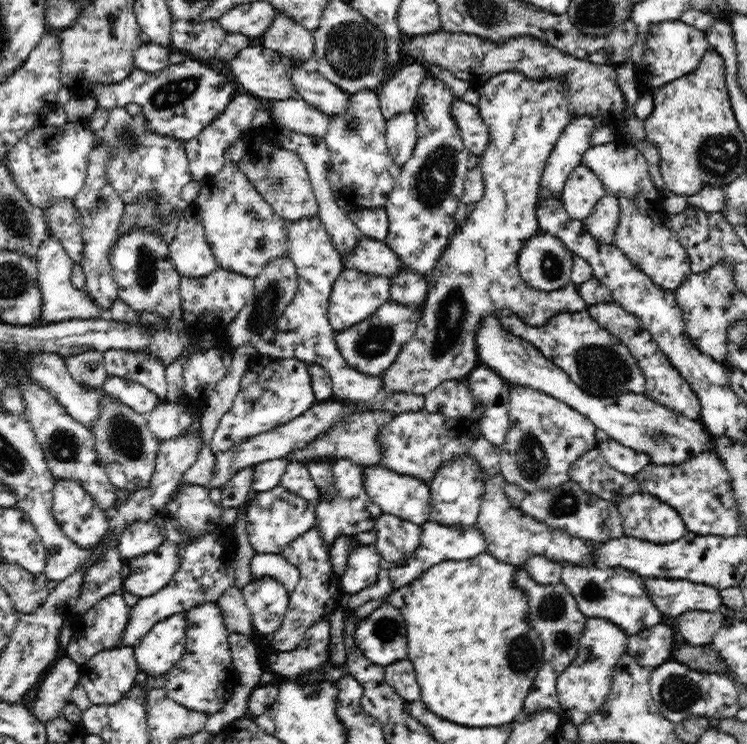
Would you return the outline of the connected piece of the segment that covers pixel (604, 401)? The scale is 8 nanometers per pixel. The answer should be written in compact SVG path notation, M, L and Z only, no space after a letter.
M496 313L486 316L478 324L475 343L480 364L491 368L510 386L514 384L527 386L557 398L584 415L586 419L590 419L590 423L598 430L604 430L610 438L622 446L632 448L636 452L645 452L649 456L650 464L664 466L682 464L688 458L696 458L698 454L714 451L714 436L699 420L684 418L682 414L658 404L646 394L626 392L608 398L598 398L588 394L574 384L564 370L558 368L535 346L504 330Z

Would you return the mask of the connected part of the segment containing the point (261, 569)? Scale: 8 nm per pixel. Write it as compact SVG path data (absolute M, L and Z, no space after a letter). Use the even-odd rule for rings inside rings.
M256 553L250 561L250 574L252 578L264 578L269 576L283 584L288 592L292 592L299 583L300 573L294 564L290 564L280 554Z

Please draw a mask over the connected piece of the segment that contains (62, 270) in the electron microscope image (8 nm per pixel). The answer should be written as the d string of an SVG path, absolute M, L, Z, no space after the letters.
M48 232L48 236L41 242L34 259L37 265L37 284L42 293L41 324L90 320L90 318L98 320L104 315L102 309L89 298L85 290L77 289L71 283L75 262L68 256L56 236Z

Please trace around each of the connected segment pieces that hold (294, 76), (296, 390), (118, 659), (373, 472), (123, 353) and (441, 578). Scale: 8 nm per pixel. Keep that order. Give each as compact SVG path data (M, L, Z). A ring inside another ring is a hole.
M301 66L290 71L290 82L308 104L330 117L340 116L350 104L350 94L324 78L318 71L309 72Z
M265 354L258 355L242 376L234 404L227 414L222 416L218 428L214 431L210 442L213 454L226 452L250 436L285 425L302 416L314 403L318 403L310 384L309 364L310 362L297 358L280 359Z
M132 647L104 650L79 666L79 682L94 705L111 705L132 690L140 677Z
M380 464L364 467L364 489L370 498L381 508L382 513L393 514L398 518L423 525L430 522L430 489L426 481L398 474Z
M110 349L103 352L103 365L110 377L120 377L144 385L166 401L166 377L164 363L144 351Z
M488 552L478 554L478 556L466 560L439 562L426 570L420 578L410 582L409 585L397 588L388 598L384 598L384 600L370 600L370 602L359 606L354 610L354 617L364 619L372 614L382 603L387 603L400 609L402 617L406 622L408 659L412 662L415 669L417 684L421 689L421 702L426 704L434 714L469 727L488 726L489 728L489 726L502 726L506 723L514 723L522 717L523 704L526 702L532 686L534 686L538 670L544 669L542 664L544 661L543 641L530 623L528 595L517 586L514 580L517 570L518 568L513 564L502 562Z

